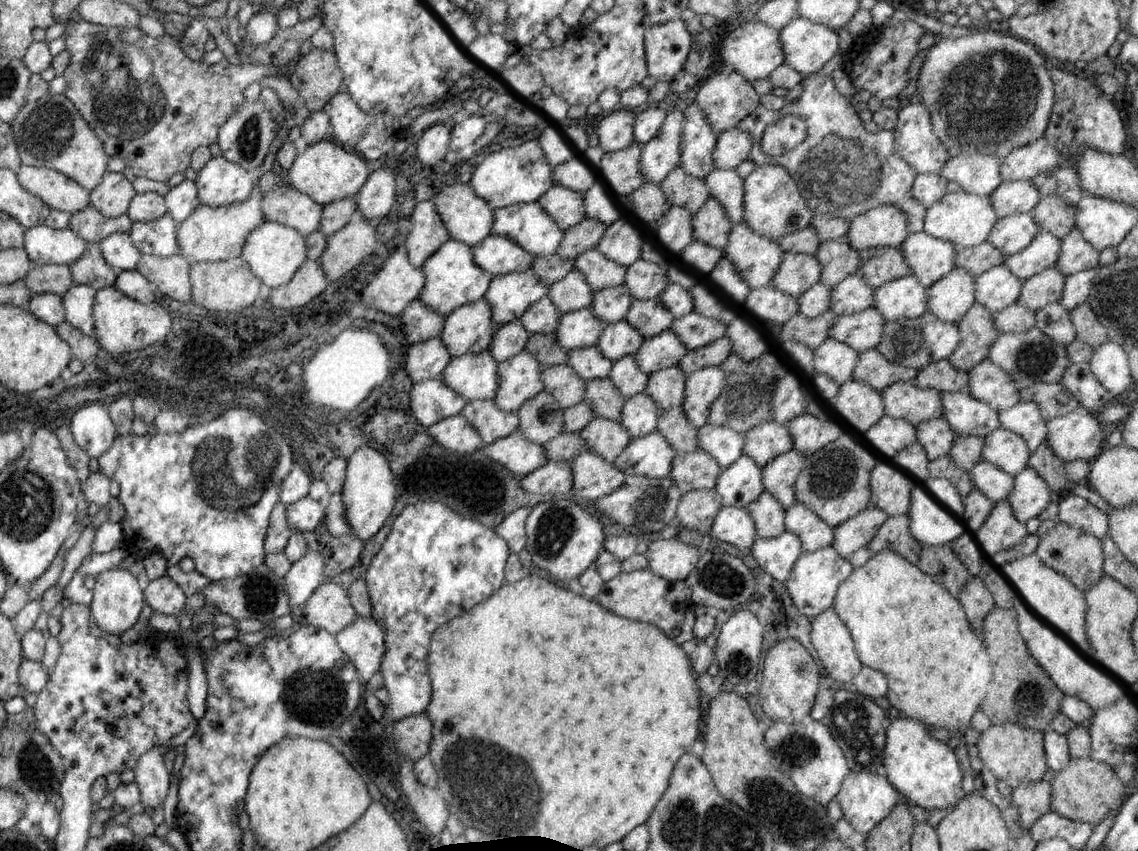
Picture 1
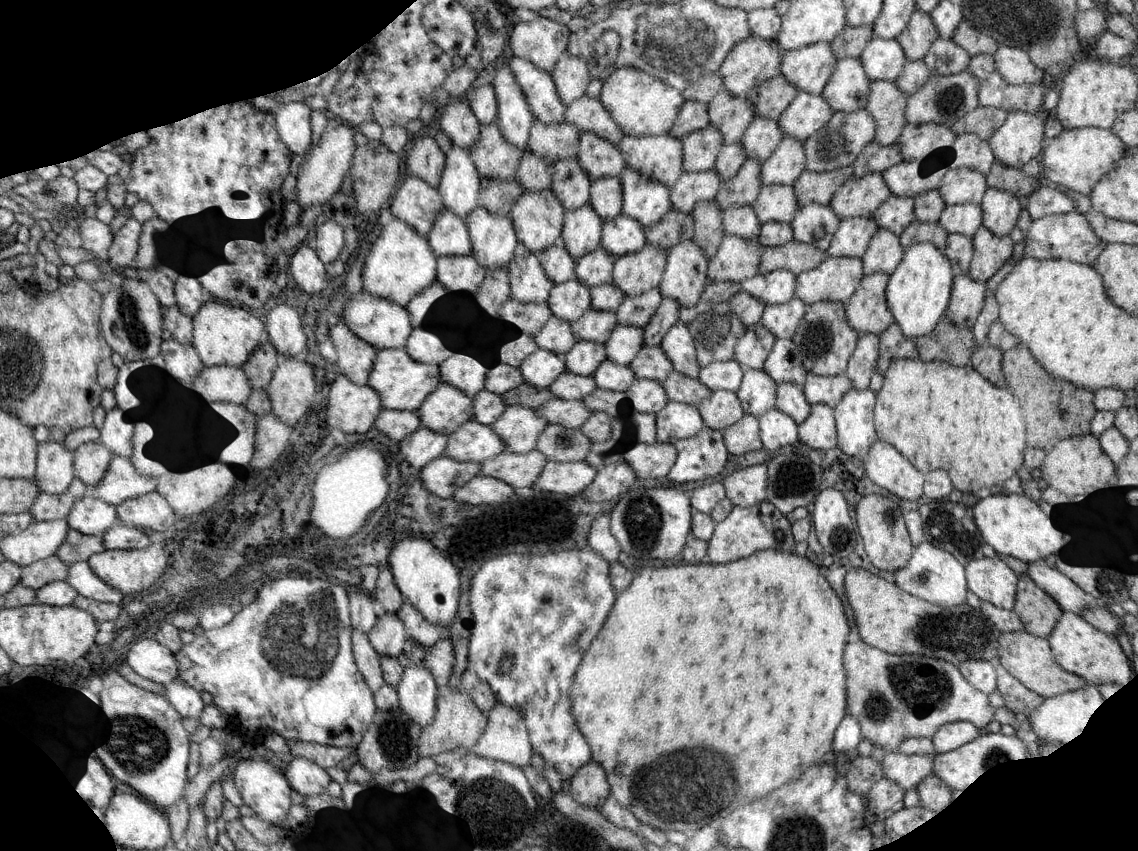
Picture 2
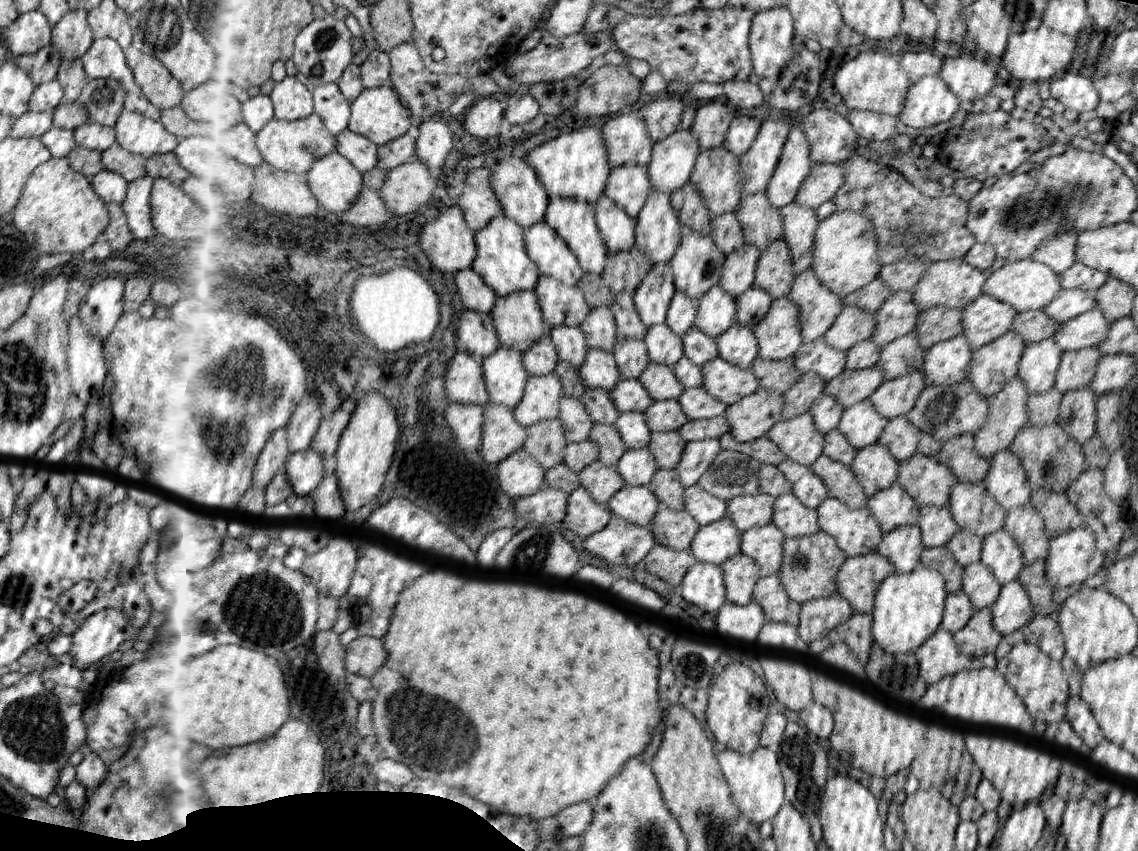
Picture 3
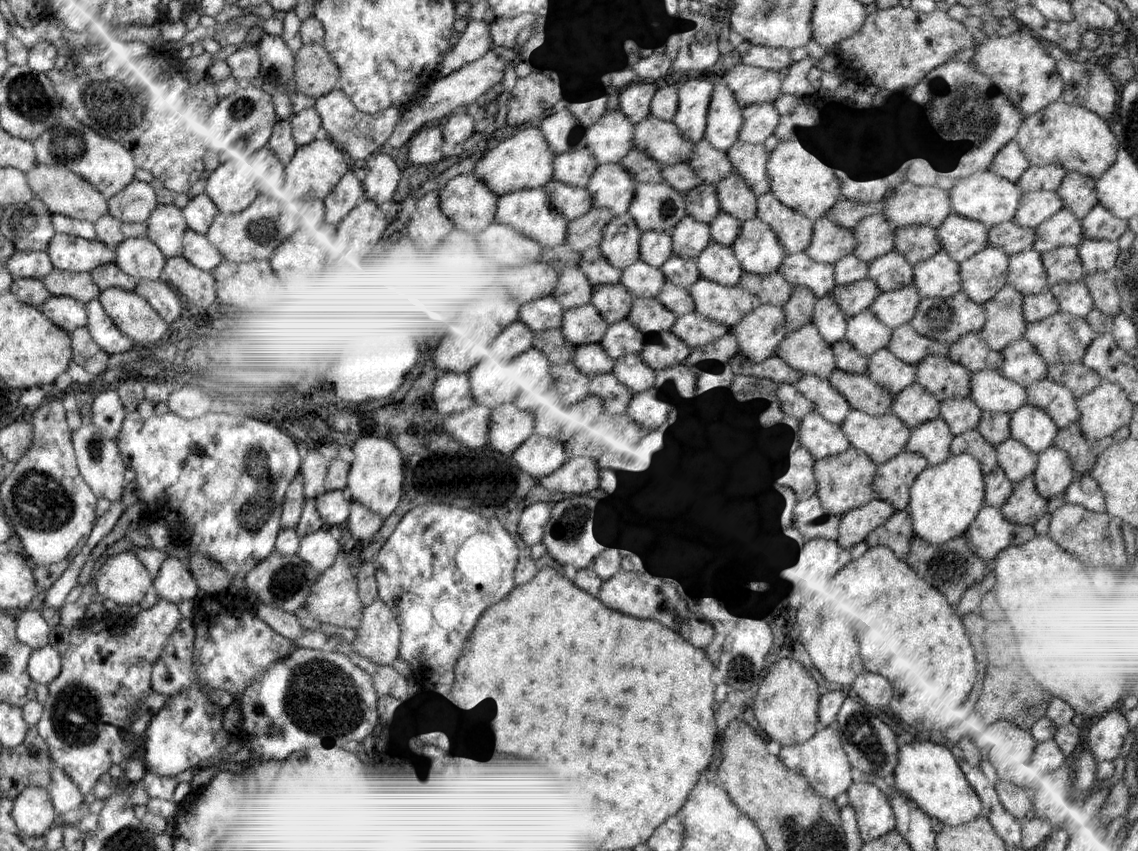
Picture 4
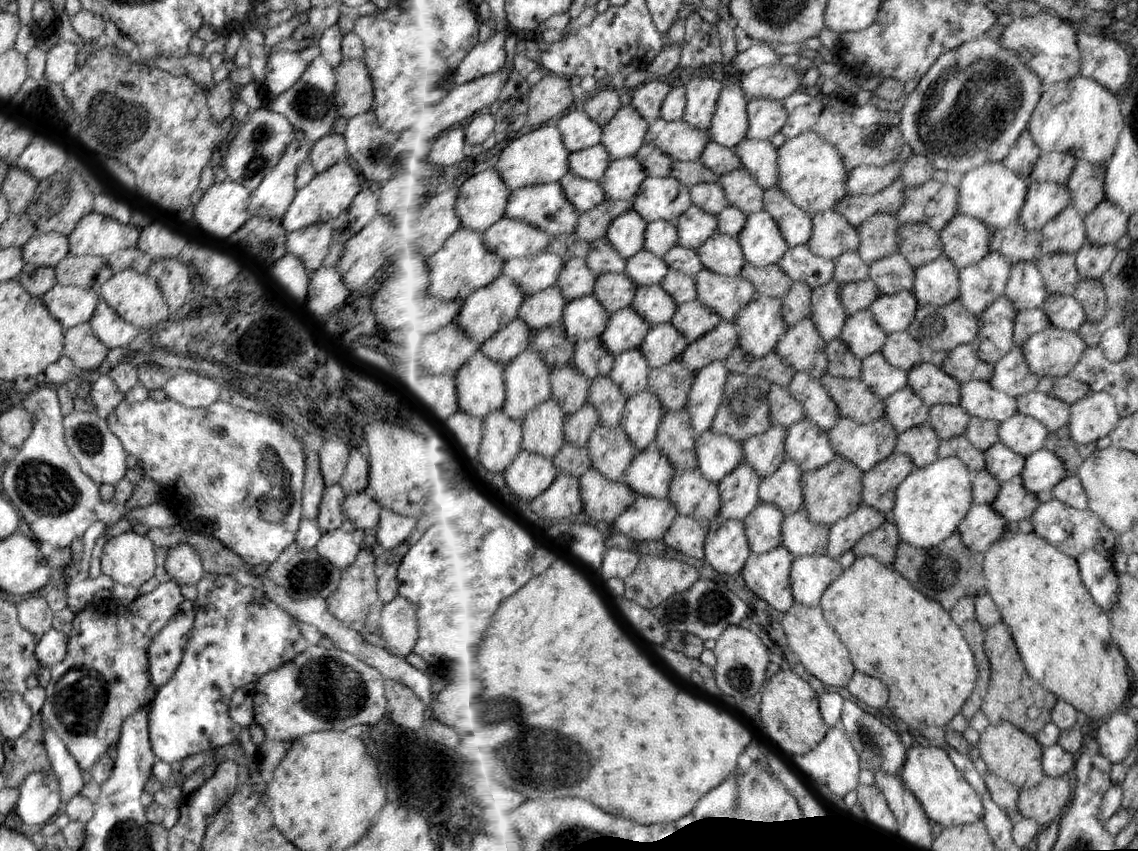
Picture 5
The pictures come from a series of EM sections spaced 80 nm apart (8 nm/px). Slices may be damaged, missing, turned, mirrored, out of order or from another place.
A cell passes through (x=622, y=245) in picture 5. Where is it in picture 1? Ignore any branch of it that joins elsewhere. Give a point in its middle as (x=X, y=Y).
(x=622, y=241)

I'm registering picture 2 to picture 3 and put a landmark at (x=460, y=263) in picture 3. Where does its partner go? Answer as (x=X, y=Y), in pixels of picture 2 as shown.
(x=376, y=408)

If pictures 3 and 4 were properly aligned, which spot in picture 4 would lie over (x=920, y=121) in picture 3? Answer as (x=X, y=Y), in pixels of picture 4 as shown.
(x=823, y=42)

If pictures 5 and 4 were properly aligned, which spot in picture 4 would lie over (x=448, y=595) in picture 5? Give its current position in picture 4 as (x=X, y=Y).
(x=427, y=587)

